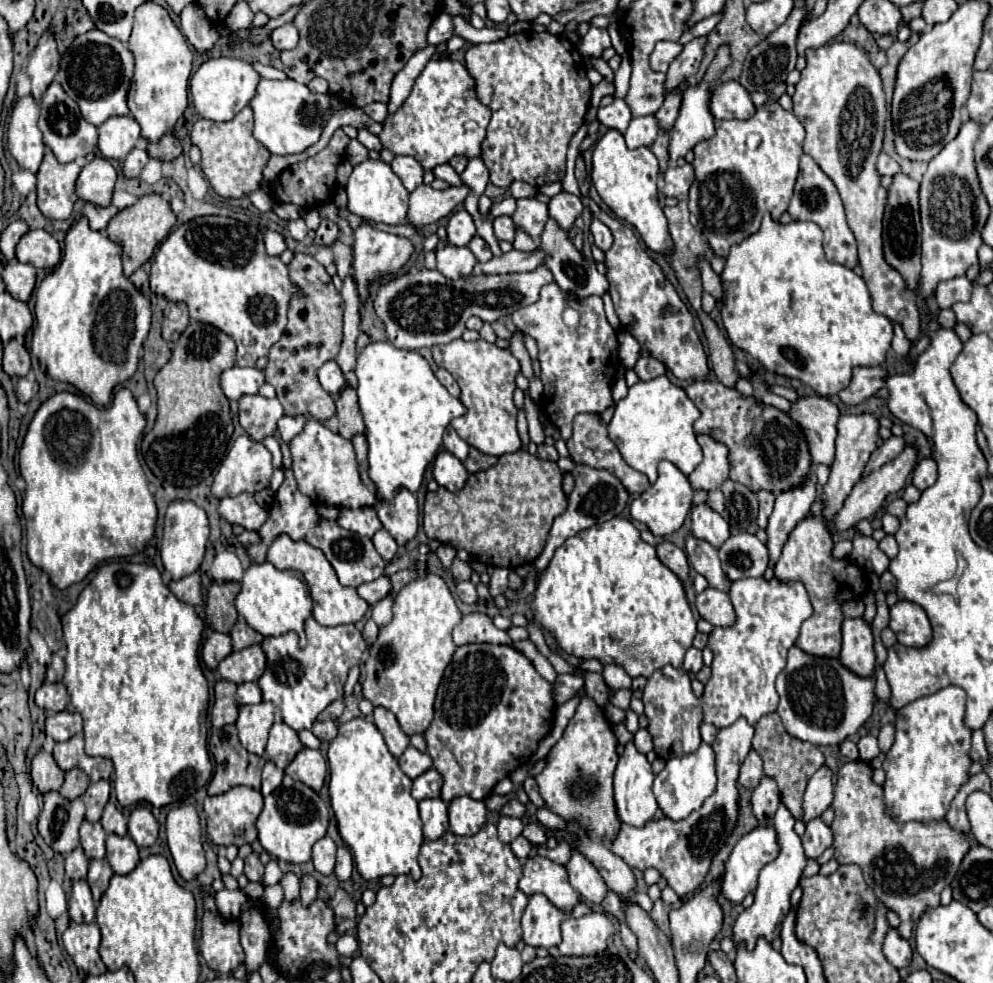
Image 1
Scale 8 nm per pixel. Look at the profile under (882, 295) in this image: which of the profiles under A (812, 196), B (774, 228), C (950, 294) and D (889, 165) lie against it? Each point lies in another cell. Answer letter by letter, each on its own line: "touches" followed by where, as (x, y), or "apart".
A: touches (841, 200)
B: touches (872, 301)
C: apart
D: touches (876, 164)

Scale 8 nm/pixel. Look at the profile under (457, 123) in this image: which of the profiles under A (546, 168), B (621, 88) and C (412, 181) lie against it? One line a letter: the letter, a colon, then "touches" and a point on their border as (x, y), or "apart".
A: touches (482, 103)
B: apart
C: touches (413, 158)

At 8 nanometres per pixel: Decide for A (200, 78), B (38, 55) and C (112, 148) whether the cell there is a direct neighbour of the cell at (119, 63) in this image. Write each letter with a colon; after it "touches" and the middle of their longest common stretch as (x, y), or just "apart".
A: apart
B: touches (58, 67)
C: touches (112, 116)

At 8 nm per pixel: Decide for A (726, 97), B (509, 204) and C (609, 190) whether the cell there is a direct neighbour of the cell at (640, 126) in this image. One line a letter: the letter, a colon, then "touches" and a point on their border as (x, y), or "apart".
A: apart
B: apart
C: touches (634, 148)

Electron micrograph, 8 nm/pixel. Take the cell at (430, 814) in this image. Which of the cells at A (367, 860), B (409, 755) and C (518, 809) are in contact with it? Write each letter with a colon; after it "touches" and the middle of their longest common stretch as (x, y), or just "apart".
A: touches (421, 820)
B: apart
C: apart

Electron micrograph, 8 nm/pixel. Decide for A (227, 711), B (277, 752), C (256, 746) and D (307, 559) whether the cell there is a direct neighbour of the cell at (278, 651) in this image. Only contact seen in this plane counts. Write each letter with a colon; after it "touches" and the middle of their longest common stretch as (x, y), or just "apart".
A: apart
B: touches (290, 726)
C: touches (270, 702)
D: touches (329, 625)

